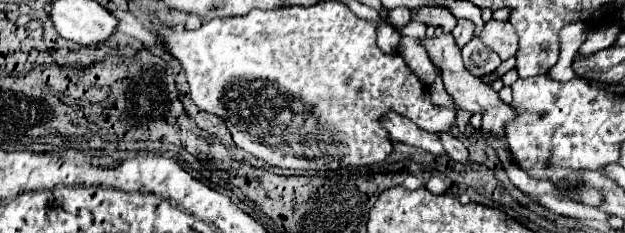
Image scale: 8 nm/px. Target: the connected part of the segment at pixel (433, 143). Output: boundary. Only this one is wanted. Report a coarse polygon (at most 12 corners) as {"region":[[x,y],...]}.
{"region":[[389,112],[383,126],[391,140],[443,156],[439,136]]}

